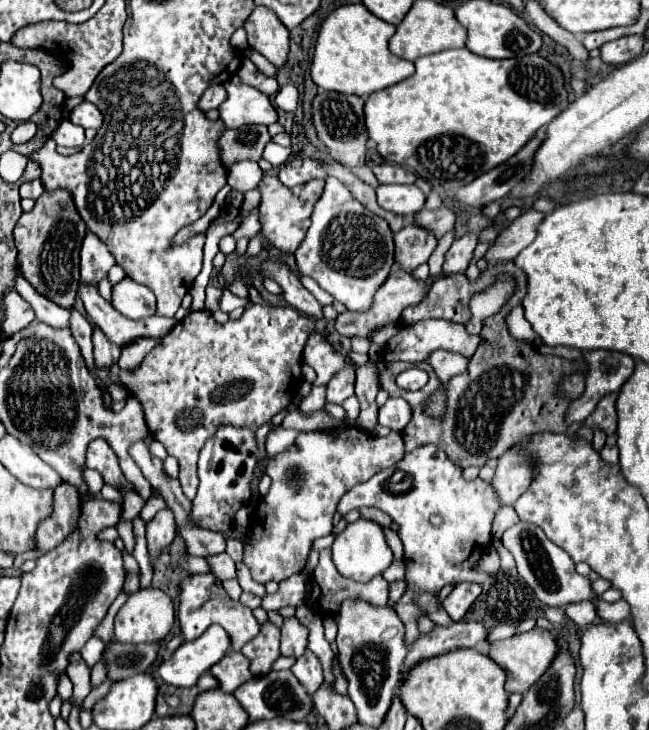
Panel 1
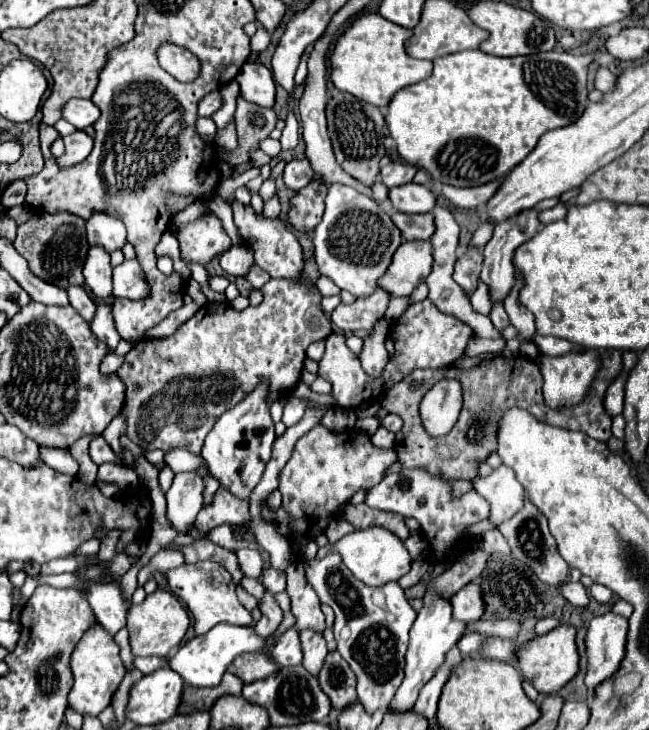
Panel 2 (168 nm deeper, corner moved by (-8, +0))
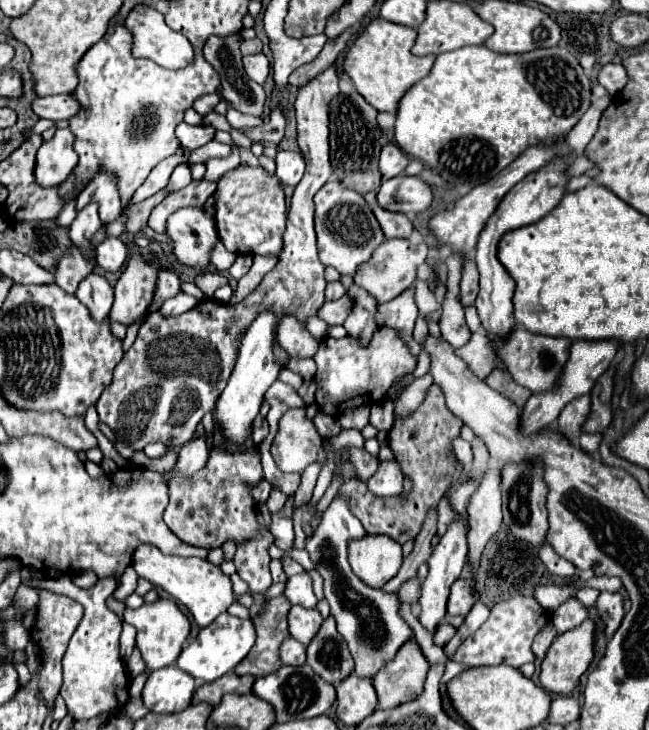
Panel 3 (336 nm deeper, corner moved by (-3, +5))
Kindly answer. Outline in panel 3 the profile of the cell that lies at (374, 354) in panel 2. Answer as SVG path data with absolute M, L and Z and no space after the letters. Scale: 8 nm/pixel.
M353 285L347 291L351 297L357 299L357 305L353 305L353 313L349 315L349 319L345 321L345 329L347 335L351 335L353 339L359 341L361 347L367 347L373 339L373 333L379 329L377 321L375 321L375 313L377 313L377 301L373 295L369 295L365 289Z

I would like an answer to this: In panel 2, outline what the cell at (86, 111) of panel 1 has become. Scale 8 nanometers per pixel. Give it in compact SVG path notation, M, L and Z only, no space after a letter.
M74 98L72 102L66 102L66 106L62 108L62 118L68 120L74 128L82 130L86 126L92 126L100 118L100 110L94 106L92 100Z

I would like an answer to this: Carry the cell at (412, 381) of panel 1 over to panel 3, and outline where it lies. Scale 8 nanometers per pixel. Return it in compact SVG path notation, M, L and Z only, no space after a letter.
M379 401L371 407L371 421L377 431L389 431L393 425L393 401Z

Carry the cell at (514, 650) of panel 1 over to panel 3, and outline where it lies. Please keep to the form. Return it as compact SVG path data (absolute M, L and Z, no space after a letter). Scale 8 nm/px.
M585 619L581 625L557 635L557 639L551 643L551 647L545 653L545 659L541 661L541 673L539 681L541 685L557 695L567 695L575 689L581 675L587 671L591 659L593 659L593 621Z

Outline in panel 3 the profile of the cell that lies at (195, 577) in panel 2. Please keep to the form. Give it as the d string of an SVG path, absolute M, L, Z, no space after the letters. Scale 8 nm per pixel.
M139 545L133 553L133 569L137 571L139 577L145 577L151 583L163 587L173 599L183 603L191 611L191 615L199 627L207 627L221 613L225 613L229 609L229 605L235 601L233 589L231 589L231 579L217 565L209 563L207 559L163 555L153 545Z

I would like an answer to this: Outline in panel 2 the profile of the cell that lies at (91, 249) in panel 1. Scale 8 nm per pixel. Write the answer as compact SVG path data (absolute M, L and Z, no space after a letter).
M106 212L92 214L86 220L86 234L88 234L90 244L100 244L108 252L118 250L126 244L126 228L122 226L118 218Z

